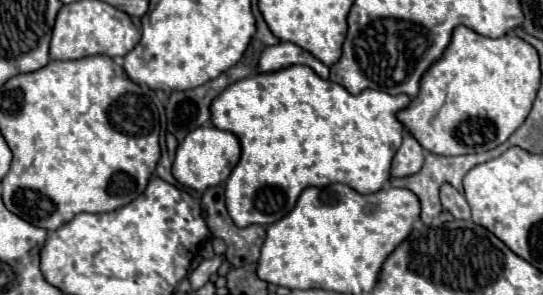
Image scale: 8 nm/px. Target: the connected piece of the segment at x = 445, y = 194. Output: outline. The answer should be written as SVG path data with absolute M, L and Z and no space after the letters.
M444 184L442 190L440 190L440 200L442 200L442 206L454 216L454 218L460 218L460 220L468 220L470 218L470 206L466 202L466 198L462 194L458 194L450 184Z

